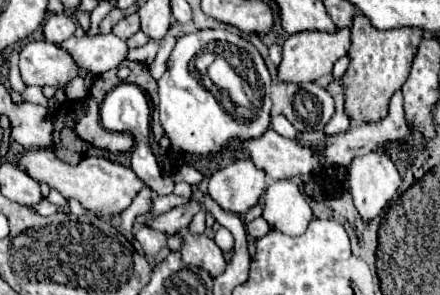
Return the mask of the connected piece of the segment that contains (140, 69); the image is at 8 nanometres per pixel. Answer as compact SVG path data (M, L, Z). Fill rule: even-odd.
M126 63L126 65L132 69L132 75L128 77L128 83L134 83L134 85L138 85L140 89L144 89L144 91L150 95L154 107L156 107L156 103L158 103L158 85L156 85L156 81L150 77L148 67L146 67L144 63Z

